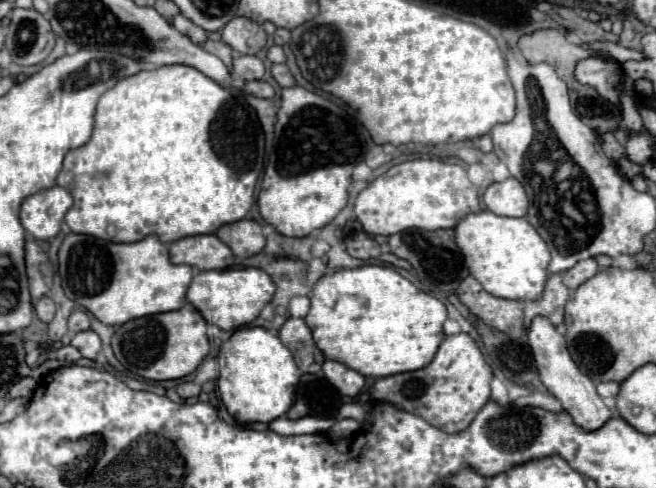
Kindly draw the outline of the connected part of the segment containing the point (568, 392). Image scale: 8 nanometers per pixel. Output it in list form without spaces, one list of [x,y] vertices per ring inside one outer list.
[[[534,317],[532,319],[530,329],[528,329],[528,345],[532,349],[532,355],[534,355],[534,361],[536,361],[542,383],[546,385],[546,389],[552,395],[556,395],[560,399],[562,409],[572,415],[576,425],[580,425],[588,431],[594,431],[594,429],[602,427],[612,417],[610,409],[604,405],[604,401],[598,395],[598,391],[596,391],[594,383],[590,381],[590,377],[584,375],[576,367],[576,363],[572,361],[572,357],[568,353],[568,347],[566,347],[564,335],[560,335],[556,331],[556,327],[546,317]]]

